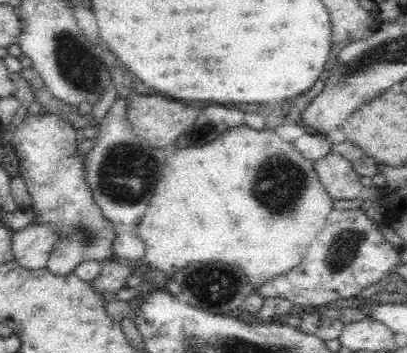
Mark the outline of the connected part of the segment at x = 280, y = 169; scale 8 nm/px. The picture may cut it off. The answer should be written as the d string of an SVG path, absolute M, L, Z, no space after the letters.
M236 127L228 129L217 137L217 141L211 141L203 147L174 147L167 151L167 165L162 168L162 176L157 188L150 199L144 216L138 225L137 235L145 244L145 255L143 261L150 269L157 269L165 272L171 277L176 271L182 270L184 266L195 262L223 262L225 264L239 266L250 282L258 287L269 281L272 277L287 274L298 263L303 261L310 243L317 237L317 234L323 229L328 215L333 210L331 196L323 188L323 185L317 178L317 172L313 168L313 162L306 160L299 151L295 149L292 142L283 141L275 135L275 130L255 130L247 127Z

